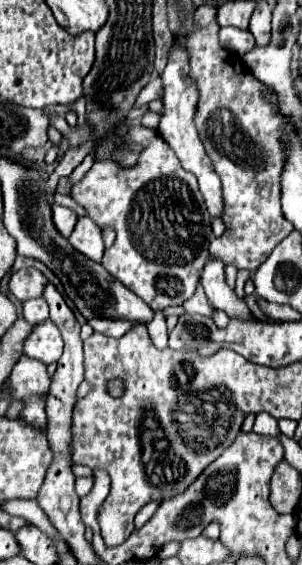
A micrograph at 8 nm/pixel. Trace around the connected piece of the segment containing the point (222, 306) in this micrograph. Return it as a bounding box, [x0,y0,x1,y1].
[201,257,252,321]

